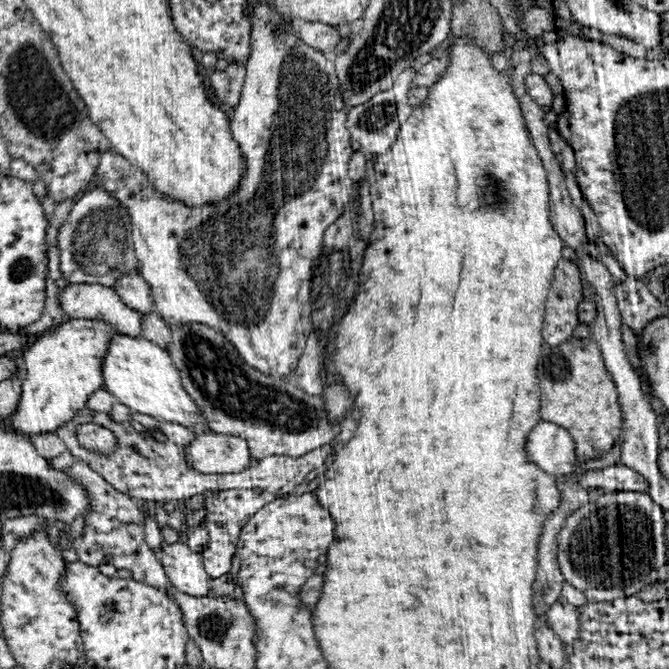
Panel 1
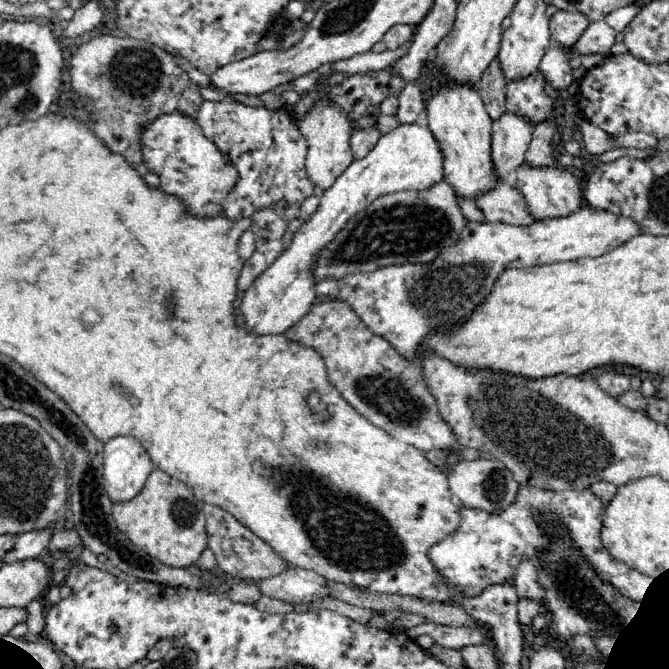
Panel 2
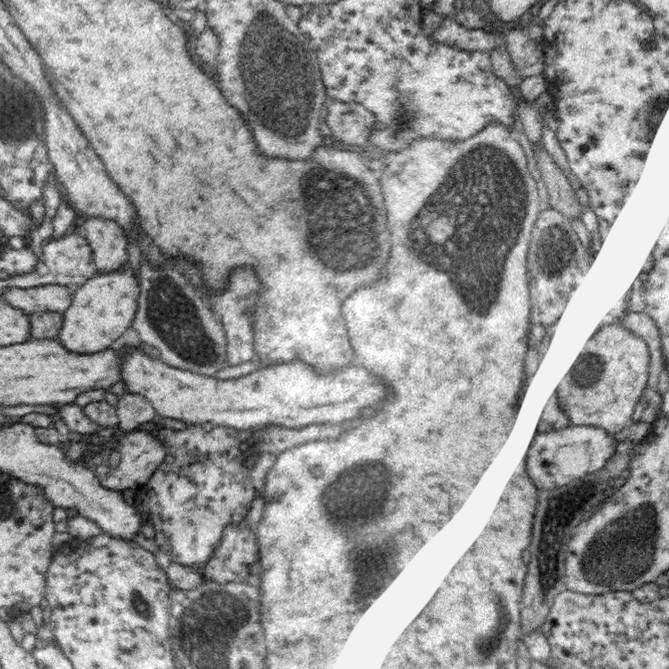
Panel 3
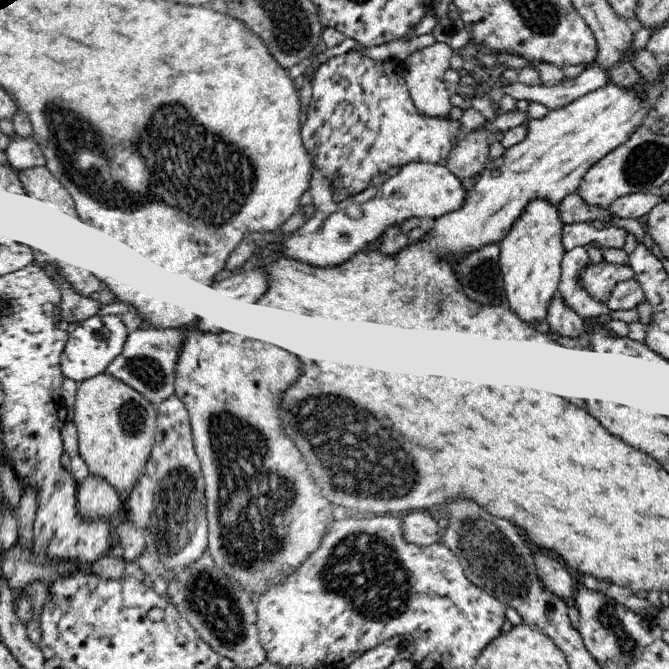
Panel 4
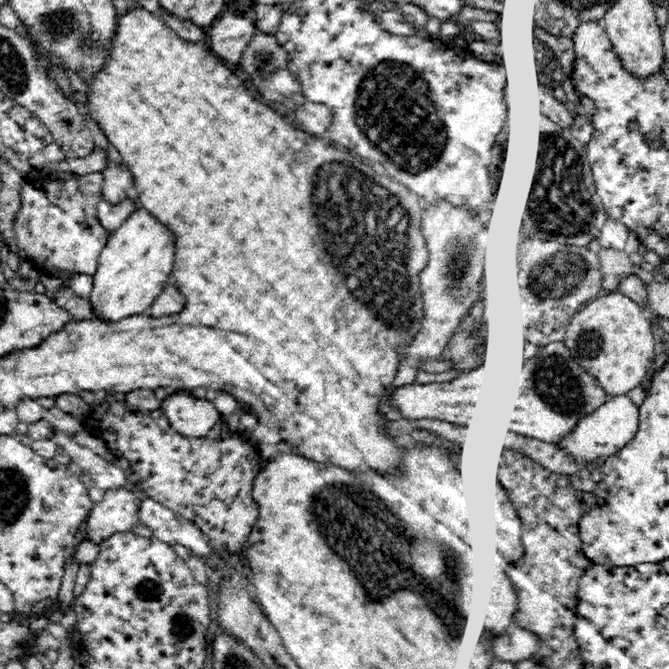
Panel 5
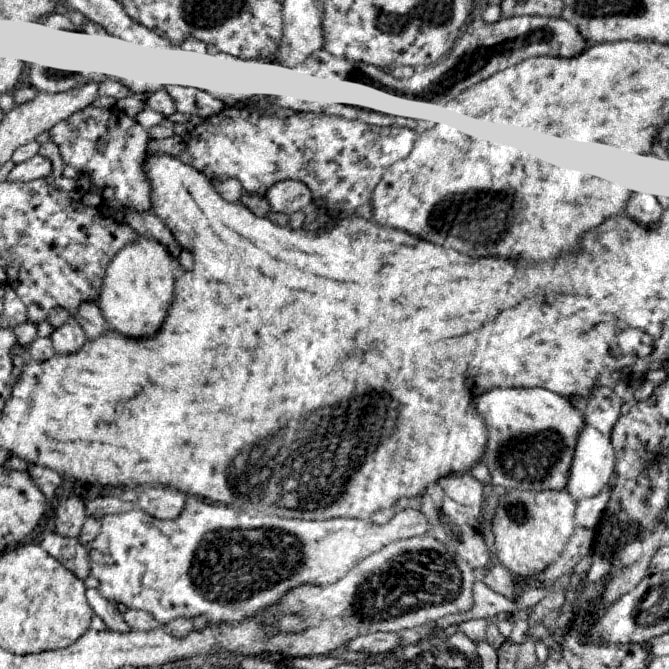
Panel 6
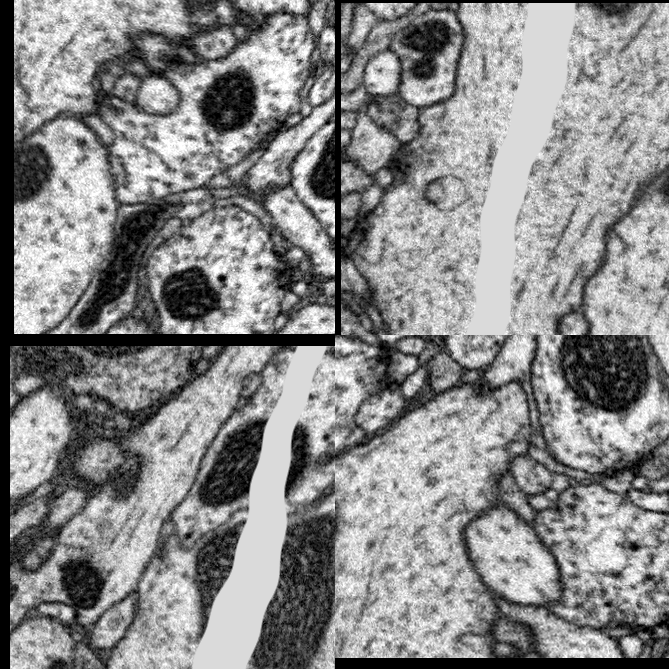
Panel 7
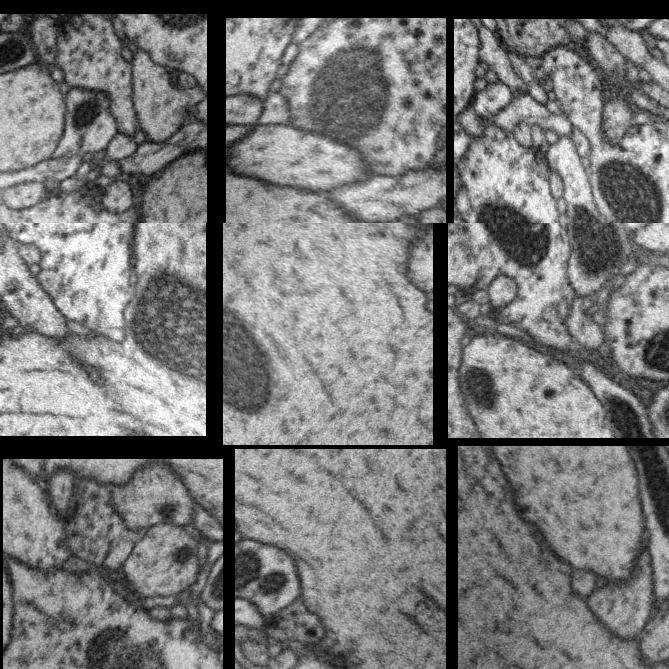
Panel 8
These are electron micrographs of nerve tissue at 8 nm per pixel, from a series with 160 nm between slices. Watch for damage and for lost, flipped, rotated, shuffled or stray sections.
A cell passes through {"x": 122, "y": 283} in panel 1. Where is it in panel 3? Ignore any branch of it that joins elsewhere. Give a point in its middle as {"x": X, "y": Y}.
{"x": 108, "y": 244}

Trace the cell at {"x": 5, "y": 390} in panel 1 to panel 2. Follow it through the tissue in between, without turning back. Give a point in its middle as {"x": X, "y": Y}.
{"x": 439, "y": 21}

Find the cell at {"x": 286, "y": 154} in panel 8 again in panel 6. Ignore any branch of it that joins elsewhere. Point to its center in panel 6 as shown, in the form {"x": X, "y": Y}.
{"x": 140, "y": 283}

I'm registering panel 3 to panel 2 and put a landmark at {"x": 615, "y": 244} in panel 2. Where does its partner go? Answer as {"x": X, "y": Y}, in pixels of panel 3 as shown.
{"x": 87, "y": 151}

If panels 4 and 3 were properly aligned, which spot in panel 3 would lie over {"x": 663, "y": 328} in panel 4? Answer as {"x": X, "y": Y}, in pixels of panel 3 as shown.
{"x": 22, "y": 162}

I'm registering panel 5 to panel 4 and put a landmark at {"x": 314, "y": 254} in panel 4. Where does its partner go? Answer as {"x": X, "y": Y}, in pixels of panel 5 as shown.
{"x": 298, "y": 405}

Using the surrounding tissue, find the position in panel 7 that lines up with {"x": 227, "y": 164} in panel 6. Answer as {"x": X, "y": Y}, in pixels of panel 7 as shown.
{"x": 247, "y": 83}

